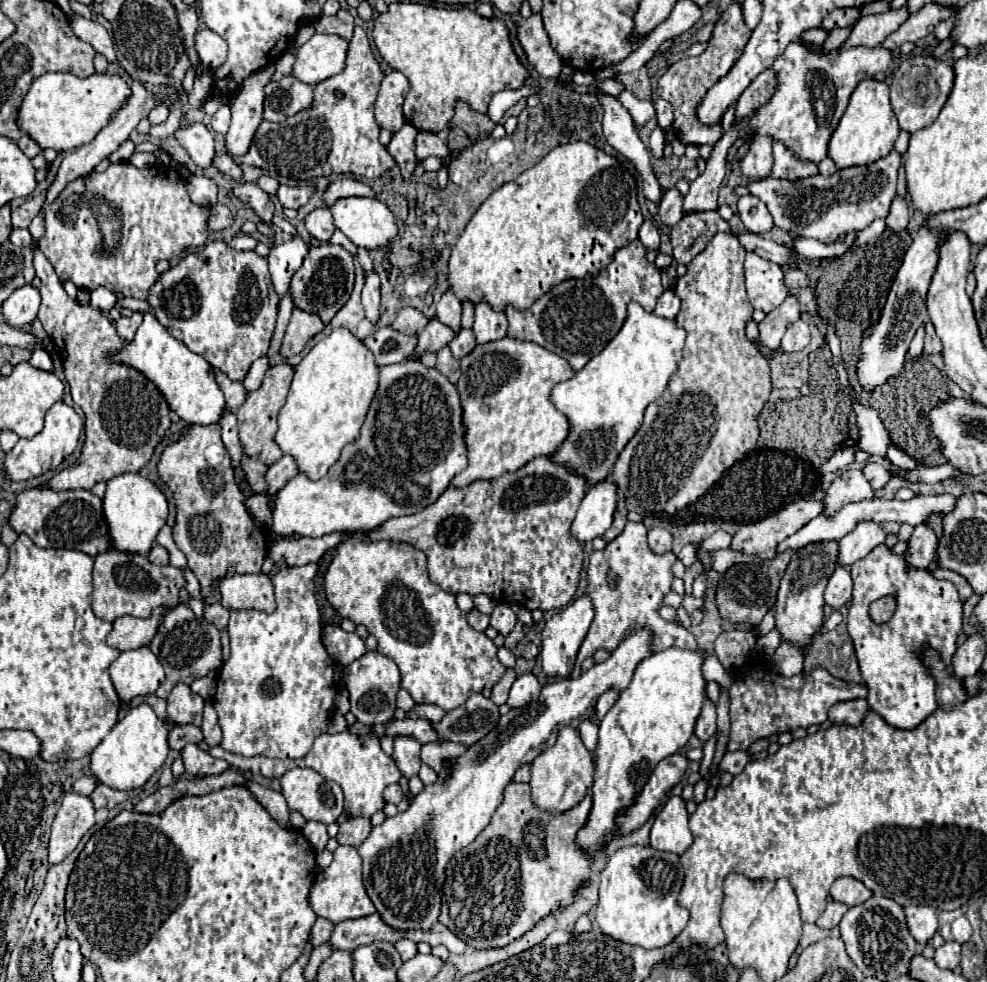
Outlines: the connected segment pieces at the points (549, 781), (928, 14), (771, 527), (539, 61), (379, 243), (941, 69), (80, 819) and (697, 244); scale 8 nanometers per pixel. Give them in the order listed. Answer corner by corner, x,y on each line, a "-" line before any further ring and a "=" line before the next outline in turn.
561,728
557,742
531,762
531,798
541,810
565,812
583,800
593,784
593,772
593,756
583,746
579,732
575,728
=
929,4
929,8
921,8
921,12
917,12
917,16
909,16
907,22
903,22
897,32
893,32
891,36
887,36
881,42
881,48
893,52
903,42
919,42
921,38
925,38
927,34
931,34
933,28
941,20
949,18
951,14
953,14
951,8
937,8
937,4
=
799,500
787,504
777,514
759,520
755,524
743,524
737,534
733,534
731,548
741,552
757,552
759,556
773,558
773,548
803,528
809,520
823,514
825,502
823,500
=
531,14
519,26
517,38
519,38
521,46
525,48
529,62
537,68
537,72
543,78
559,78
563,60
557,56
557,52
553,52
553,48
549,44
549,36
543,28
541,14
=
341,198
331,206
331,212
335,218
335,226
359,248
383,250
399,236
395,214
377,198
=
907,56
893,72
891,106
899,120
899,128
913,134
935,122
937,114
947,102
953,86
953,68
931,56
=
73,790
65,792
61,808
51,826
49,864
59,864
69,852
75,850
85,832
95,824
95,808
89,796
=
709,210
709,212
687,212
673,228
671,228
671,244
673,244
673,258
679,264
689,264
699,252
703,252
703,248
707,246
707,242
717,234
721,226
721,232
731,232
729,224
719,216
717,210

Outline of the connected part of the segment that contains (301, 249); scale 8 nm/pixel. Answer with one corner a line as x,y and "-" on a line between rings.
274,216
272,223
283,231
291,231
293,235
291,240
281,242
279,246
273,246
271,254
267,256
275,292
283,298
283,294
289,290
289,282
291,282
293,274
301,268
301,264
303,264
303,260
305,260
305,256
309,252
309,246
296,232
295,227
285,218

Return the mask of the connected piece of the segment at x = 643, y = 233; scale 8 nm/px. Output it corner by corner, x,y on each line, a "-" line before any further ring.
645,220
639,228
639,240
645,244
647,250
657,250
659,248
659,230
651,220

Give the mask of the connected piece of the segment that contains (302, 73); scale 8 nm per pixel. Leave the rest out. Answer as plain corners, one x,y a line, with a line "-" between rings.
319,34
297,48
297,64
293,66
293,76
305,84
319,84
345,70
345,58
349,50
349,40
339,34

